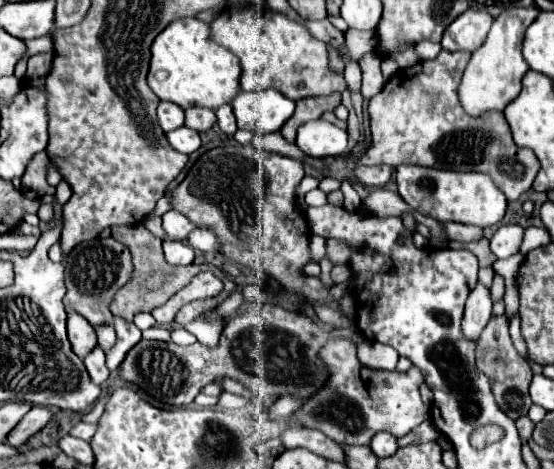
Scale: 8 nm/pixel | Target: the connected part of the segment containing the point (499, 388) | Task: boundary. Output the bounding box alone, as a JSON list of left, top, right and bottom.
[476,315,532,419]

